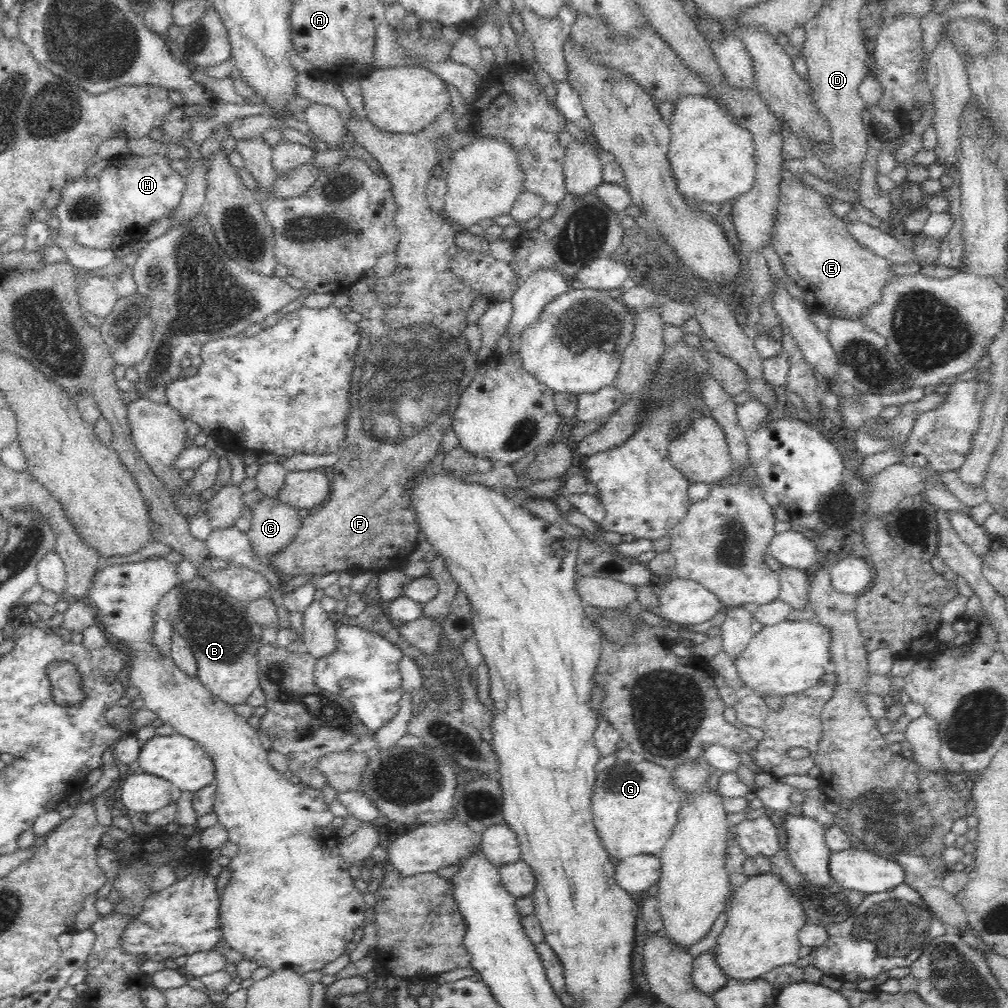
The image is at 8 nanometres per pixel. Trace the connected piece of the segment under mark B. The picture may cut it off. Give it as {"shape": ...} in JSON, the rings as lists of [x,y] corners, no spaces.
{"shape":[[[202,576],[188,581],[176,584],[156,606],[156,616],[172,623],[175,628],[170,638],[169,654],[186,676],[198,679],[214,697],[220,698],[232,708],[246,705],[252,692],[259,688],[257,652],[262,643],[262,628],[248,616],[244,603],[230,598]]]}

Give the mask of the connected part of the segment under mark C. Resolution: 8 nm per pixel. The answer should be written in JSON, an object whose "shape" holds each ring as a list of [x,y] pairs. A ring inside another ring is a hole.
{"shape":[[[264,495],[252,505],[252,512],[247,537],[252,545],[252,551],[256,553],[260,562],[268,563],[274,553],[281,551],[296,536],[302,518],[298,515],[297,509],[268,495]]]}

